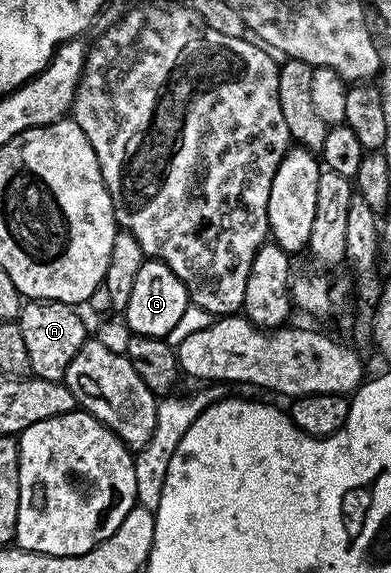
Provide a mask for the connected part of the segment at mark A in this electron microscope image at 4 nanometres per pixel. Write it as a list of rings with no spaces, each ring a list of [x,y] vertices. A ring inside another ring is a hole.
[[[34,300],[22,307],[19,323],[27,345],[29,371],[36,379],[64,381],[71,358],[79,354],[87,339],[85,324],[77,312],[80,311],[74,305],[60,304],[57,300]]]

